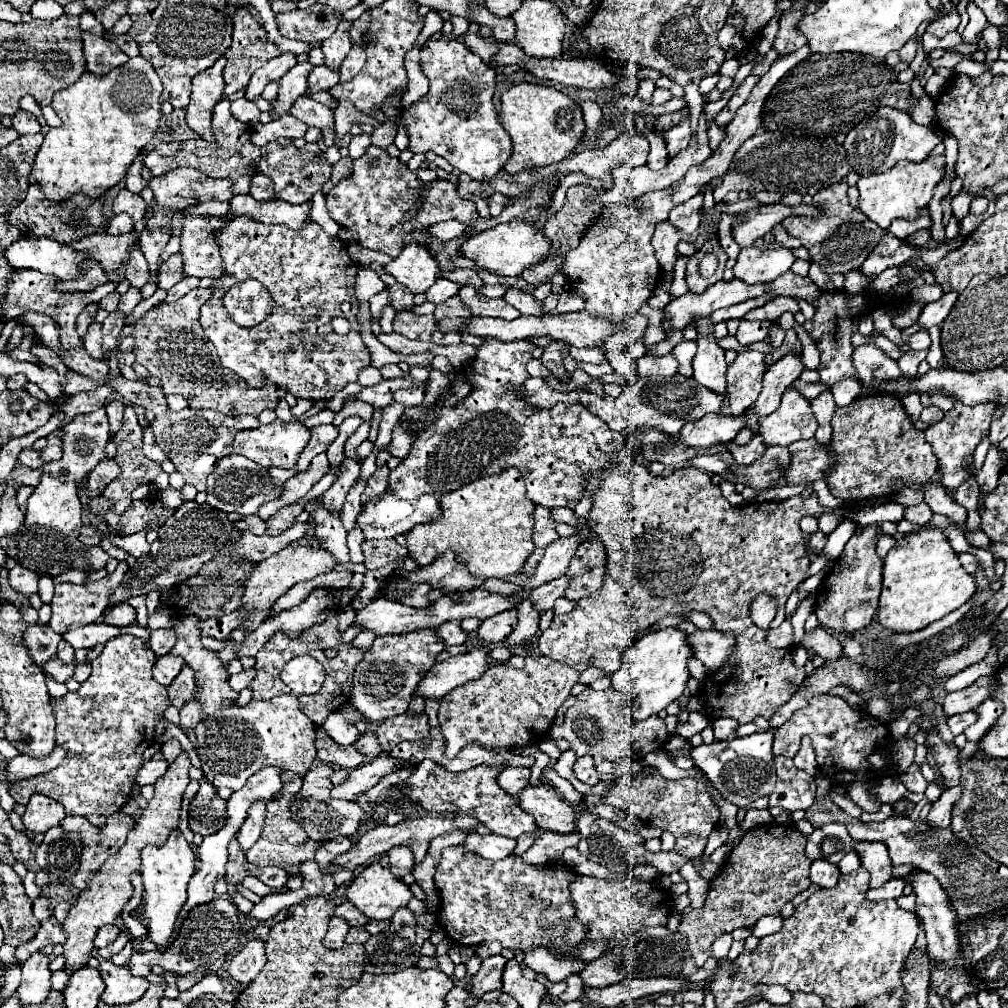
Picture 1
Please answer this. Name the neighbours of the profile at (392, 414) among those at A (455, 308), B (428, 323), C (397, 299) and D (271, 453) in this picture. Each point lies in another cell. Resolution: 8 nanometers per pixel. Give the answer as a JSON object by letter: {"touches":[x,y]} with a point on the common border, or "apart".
{"A":"apart","B":"apart","C":"apart","D":"apart"}

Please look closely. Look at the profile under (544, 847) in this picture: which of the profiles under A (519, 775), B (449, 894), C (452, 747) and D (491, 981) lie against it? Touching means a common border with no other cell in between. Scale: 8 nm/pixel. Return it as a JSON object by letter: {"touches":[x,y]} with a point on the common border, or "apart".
{"A":"apart","B":{"touches":[536,866]},"C":"apart","D":"apart"}

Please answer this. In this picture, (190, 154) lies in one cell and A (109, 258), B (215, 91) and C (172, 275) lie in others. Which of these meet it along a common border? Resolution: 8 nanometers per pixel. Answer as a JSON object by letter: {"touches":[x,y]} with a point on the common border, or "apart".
{"A":"apart","B":{"touches":[211,124]},"C":"apart"}

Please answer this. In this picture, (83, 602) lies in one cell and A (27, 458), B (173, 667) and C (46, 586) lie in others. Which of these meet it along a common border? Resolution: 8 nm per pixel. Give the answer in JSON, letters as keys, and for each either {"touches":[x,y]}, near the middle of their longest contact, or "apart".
{"A":"apart","B":"apart","C":{"touches":[53,594]}}

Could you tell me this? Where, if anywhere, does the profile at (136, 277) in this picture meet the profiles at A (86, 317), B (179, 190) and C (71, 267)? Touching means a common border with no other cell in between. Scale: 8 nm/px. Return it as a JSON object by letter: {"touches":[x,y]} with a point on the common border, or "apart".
{"A":"apart","B":{"touches":[145,259]},"C":"apart"}

